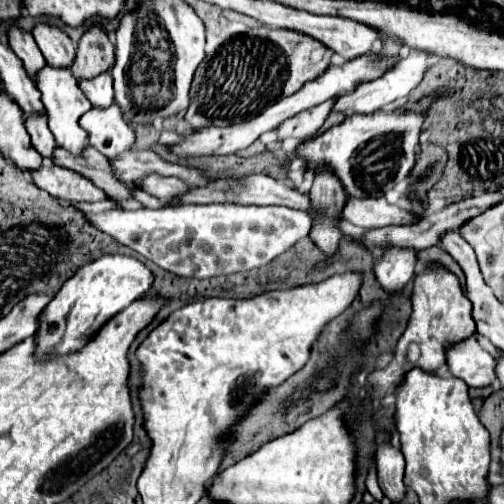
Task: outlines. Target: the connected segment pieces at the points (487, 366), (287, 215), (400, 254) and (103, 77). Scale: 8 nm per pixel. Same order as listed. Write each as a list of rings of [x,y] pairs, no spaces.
[[[474,338],[460,340],[446,348],[448,370],[468,386],[482,388],[494,380],[494,356],[488,354]]]
[[[184,204],[184,206],[166,206],[160,210],[112,210],[104,214],[86,214],[90,224],[120,244],[140,252],[144,258],[152,260],[160,268],[190,278],[212,278],[230,272],[246,272],[270,264],[274,258],[292,248],[298,240],[306,238],[312,228],[312,216],[308,210],[296,210],[288,206],[240,206],[240,204]]]
[[[404,248],[384,250],[380,264],[374,266],[374,274],[386,292],[402,292],[414,276],[416,252]]]
[[[104,72],[92,80],[82,80],[78,86],[92,102],[92,106],[108,108],[114,104],[114,78],[110,72]]]

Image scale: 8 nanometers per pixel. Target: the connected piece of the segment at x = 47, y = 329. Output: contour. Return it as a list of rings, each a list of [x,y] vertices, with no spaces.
[[[102,256],[88,262],[80,272],[66,280],[54,300],[42,310],[34,332],[36,356],[50,356],[52,348],[58,344],[60,354],[74,354],[82,350],[112,316],[128,308],[140,294],[144,294],[152,286],[152,280],[152,272],[132,256]]]

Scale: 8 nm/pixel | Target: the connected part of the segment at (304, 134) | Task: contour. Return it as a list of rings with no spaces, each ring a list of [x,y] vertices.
[[[328,100],[326,104],[320,104],[320,106],[314,106],[314,108],[308,108],[308,110],[302,110],[298,112],[296,116],[284,120],[278,128],[276,128],[276,134],[278,134],[278,140],[286,140],[286,138],[298,138],[298,140],[304,140],[304,138],[310,138],[314,136],[324,120],[328,118],[330,114],[330,104],[334,104],[334,100]]]

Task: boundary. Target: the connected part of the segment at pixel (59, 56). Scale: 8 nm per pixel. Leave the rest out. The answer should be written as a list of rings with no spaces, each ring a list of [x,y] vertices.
[[[38,24],[32,30],[32,36],[44,54],[46,64],[50,64],[52,68],[70,68],[72,66],[76,58],[76,46],[68,38],[68,34],[64,34],[56,26]]]

